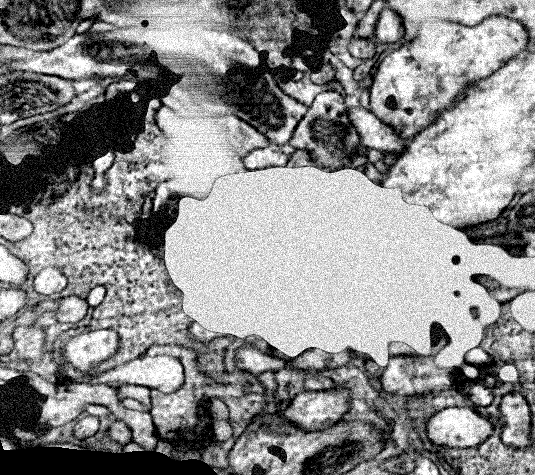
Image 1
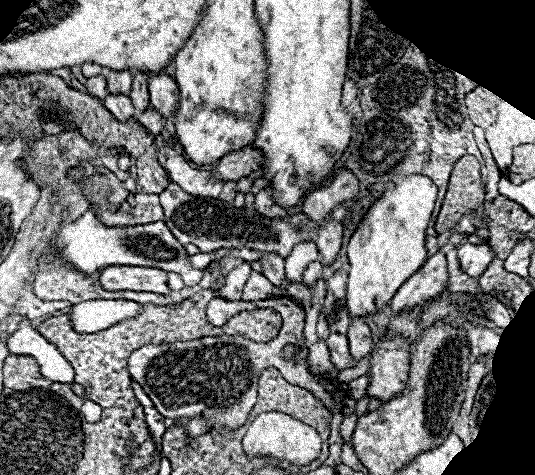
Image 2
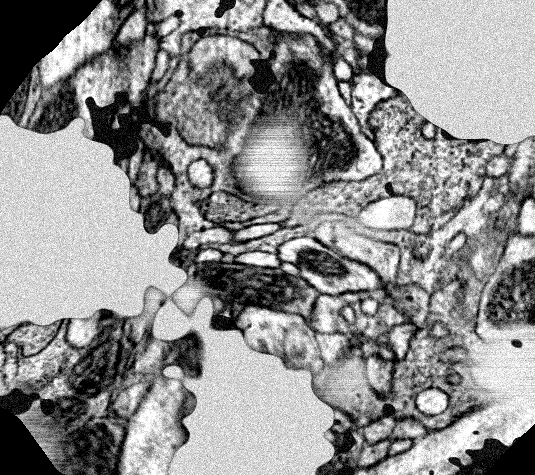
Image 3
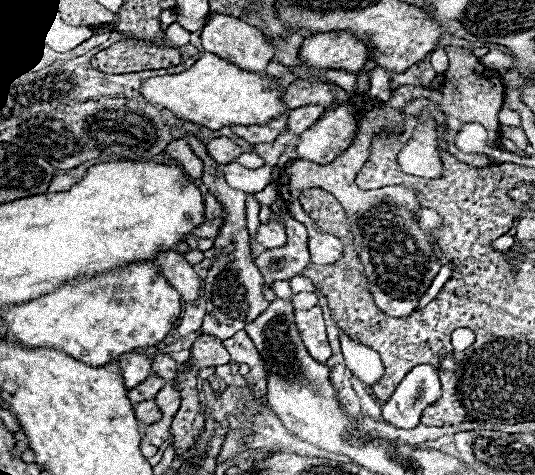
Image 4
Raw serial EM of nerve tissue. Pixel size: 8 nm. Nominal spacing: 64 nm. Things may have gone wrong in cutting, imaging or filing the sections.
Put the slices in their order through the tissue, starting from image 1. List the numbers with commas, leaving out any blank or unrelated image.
1, 4, 2, 3

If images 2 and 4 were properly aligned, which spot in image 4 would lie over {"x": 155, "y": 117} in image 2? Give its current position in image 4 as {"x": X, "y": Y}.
{"x": 157, "y": 365}

